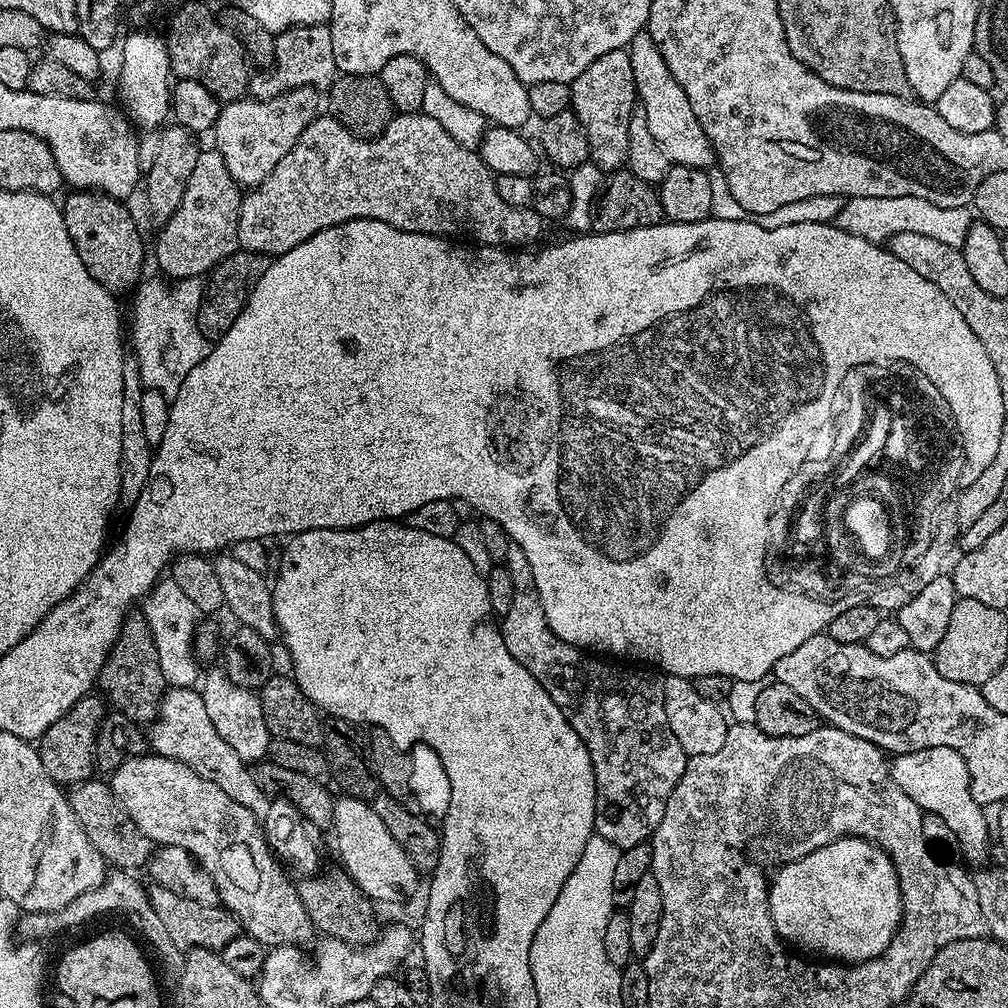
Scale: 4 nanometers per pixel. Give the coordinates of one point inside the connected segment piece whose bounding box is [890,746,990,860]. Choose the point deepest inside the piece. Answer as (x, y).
(937, 779)

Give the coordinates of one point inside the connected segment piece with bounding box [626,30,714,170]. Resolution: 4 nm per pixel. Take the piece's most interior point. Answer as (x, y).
(671, 119)

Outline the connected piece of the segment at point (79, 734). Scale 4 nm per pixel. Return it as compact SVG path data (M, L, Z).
M89 694L74 702L74 706L70 706L70 710L66 710L66 714L62 714L62 718L58 718L58 722L54 722L54 726L40 736L38 751L42 766L46 766L46 774L50 774L56 784L71 786L93 779L97 771L96 729L104 721L105 715L105 701L99 695Z

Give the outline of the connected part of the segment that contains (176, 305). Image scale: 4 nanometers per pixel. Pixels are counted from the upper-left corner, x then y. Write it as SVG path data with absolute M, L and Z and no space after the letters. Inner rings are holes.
M198 276L178 280L173 284L167 279L159 279L145 279L135 289L130 346L136 350L134 357L138 362L144 387L158 390L162 395L171 398L178 394L182 382L186 382L186 374L190 374L190 370L194 370L198 362L205 360L210 351L210 341L196 321L200 304L204 300L206 284Z

